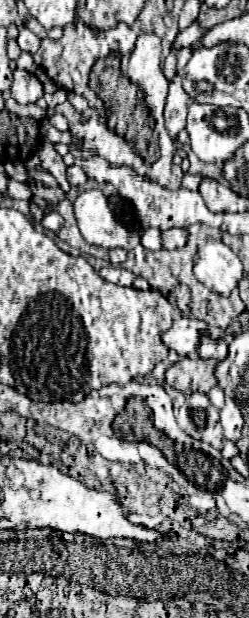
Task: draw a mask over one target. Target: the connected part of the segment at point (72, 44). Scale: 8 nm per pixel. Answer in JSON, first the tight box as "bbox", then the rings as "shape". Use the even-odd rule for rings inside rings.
{"bbox":[33,19,135,109],"shape":[[[75,19],[73,23],[69,23],[65,27],[65,33],[59,41],[51,41],[51,39],[41,39],[41,45],[37,49],[37,53],[33,55],[37,67],[41,67],[49,79],[63,87],[65,91],[73,91],[77,95],[83,95],[91,107],[95,109],[101,109],[103,107],[103,101],[99,99],[99,95],[89,87],[89,71],[93,67],[93,63],[99,59],[99,57],[105,57],[109,55],[111,51],[118,51],[121,58],[124,55],[130,55],[135,47],[135,29],[131,29],[129,25],[125,23],[117,23],[115,27],[107,29],[107,31],[101,31],[101,29],[95,29],[95,27],[89,27],[85,25],[81,19]]]}

